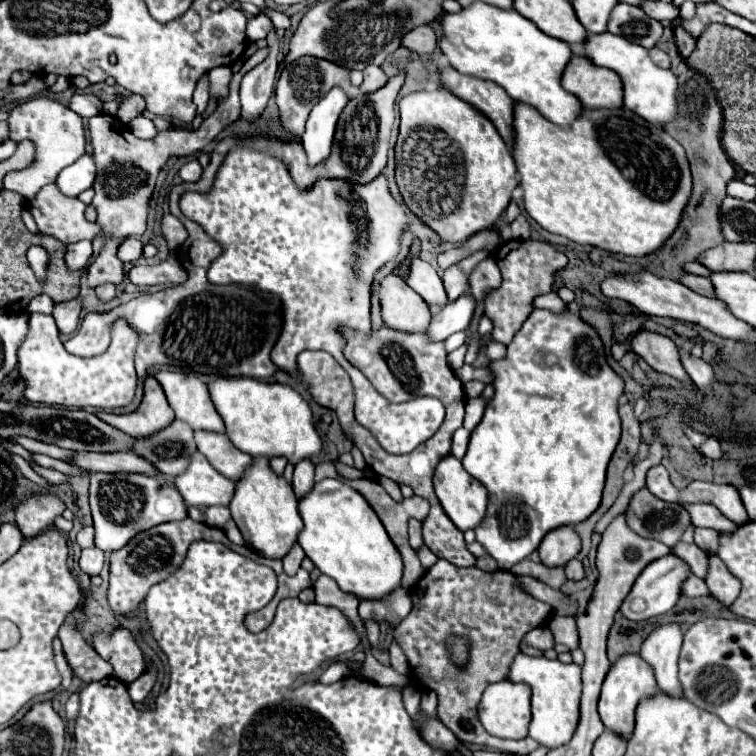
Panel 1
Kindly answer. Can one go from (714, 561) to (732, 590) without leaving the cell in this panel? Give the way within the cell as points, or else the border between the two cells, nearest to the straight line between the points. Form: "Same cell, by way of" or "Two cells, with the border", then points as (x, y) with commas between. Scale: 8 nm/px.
Same cell, by way of (721, 574)

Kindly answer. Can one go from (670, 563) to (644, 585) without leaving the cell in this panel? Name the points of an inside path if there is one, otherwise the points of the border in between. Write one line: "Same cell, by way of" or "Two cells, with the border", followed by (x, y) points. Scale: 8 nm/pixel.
Same cell, by way of (655, 571)

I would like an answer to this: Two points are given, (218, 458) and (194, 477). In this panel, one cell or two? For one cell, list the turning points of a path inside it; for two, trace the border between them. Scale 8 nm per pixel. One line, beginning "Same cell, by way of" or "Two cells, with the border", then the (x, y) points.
Two cells, with the border (198, 451), (205, 455), (209, 464), (219, 474), (226, 476), (235, 483)

